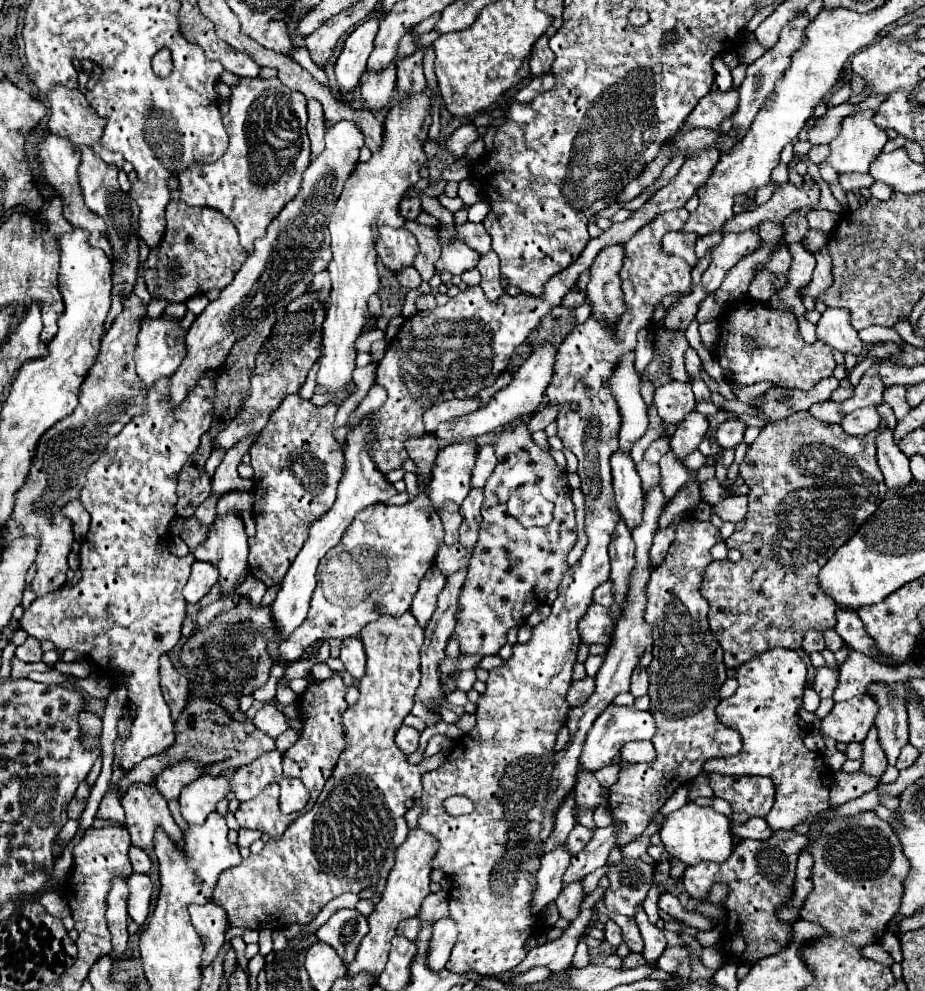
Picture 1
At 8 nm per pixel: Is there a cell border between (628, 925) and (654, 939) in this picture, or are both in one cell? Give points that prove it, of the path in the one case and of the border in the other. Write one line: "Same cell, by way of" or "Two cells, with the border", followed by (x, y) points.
Two cells, with the border (635, 918), (637, 927), (639, 928), (641, 937), (644, 941), (644, 951), (642, 953)

